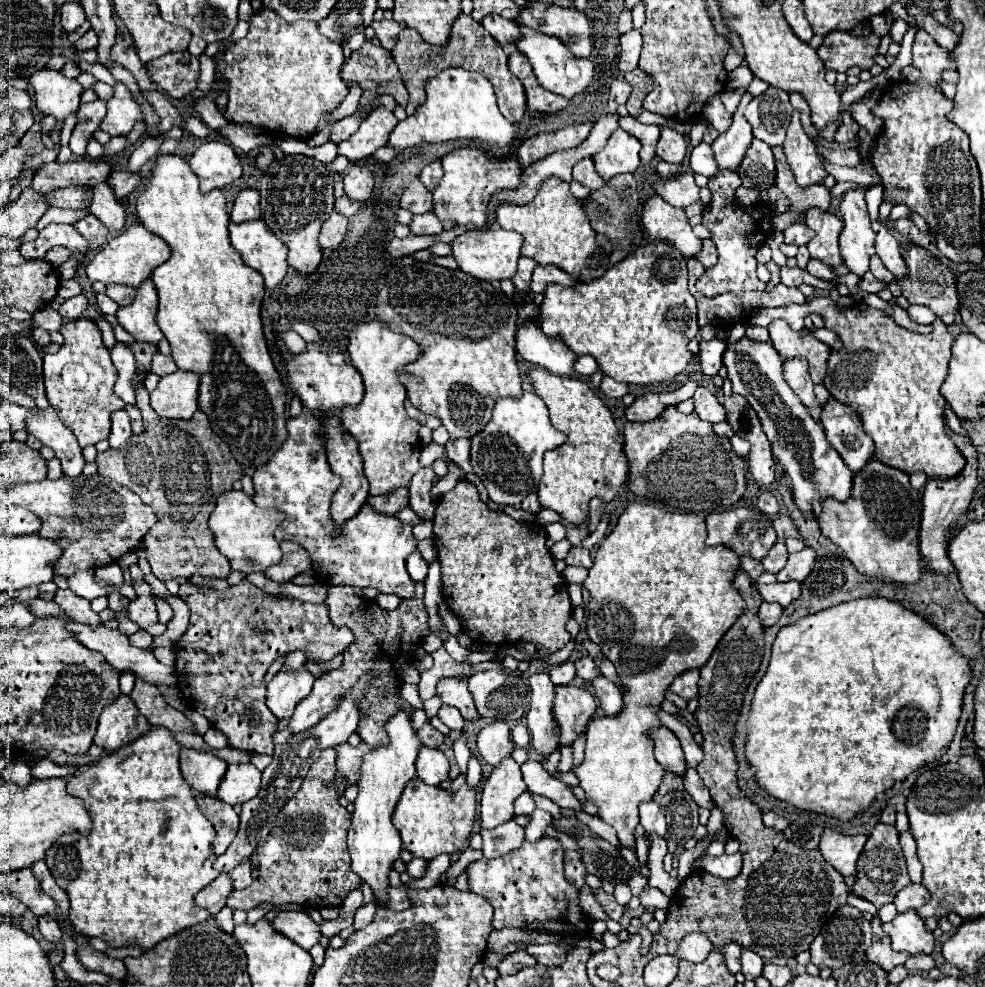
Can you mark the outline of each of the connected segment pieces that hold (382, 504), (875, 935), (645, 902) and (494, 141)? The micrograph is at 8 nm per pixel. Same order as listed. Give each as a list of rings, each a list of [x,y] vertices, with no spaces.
[[[400,489],[400,491],[394,491],[394,495],[382,495],[382,497],[376,497],[376,499],[368,499],[368,505],[382,513],[382,515],[396,515],[400,509],[404,509],[408,505],[408,489]]]
[[[876,917],[876,919],[872,919],[872,945],[866,951],[866,957],[872,963],[880,965],[884,971],[892,971],[896,965],[904,965],[904,961],[910,955],[908,953],[896,953],[890,947],[890,939],[882,931],[882,921]]]
[[[648,885],[640,891],[638,899],[640,899],[642,907],[650,909],[650,911],[654,911],[654,909],[664,909],[666,911],[668,905],[670,905],[670,899],[660,889],[654,889],[654,887],[648,887]]]
[[[456,67],[428,79],[426,101],[416,109],[414,115],[406,117],[398,123],[398,127],[394,127],[388,147],[392,147],[394,151],[402,151],[420,143],[442,143],[454,139],[478,139],[492,147],[506,147],[514,139],[514,127],[498,111],[490,81],[474,71]]]

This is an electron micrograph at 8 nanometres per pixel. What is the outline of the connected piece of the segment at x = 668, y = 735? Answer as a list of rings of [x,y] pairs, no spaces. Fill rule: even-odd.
[[[660,727],[656,731],[652,731],[652,739],[656,743],[656,761],[670,773],[684,777],[686,773],[686,761],[684,761],[684,751],[680,747],[680,741],[676,739],[676,735],[666,729]]]

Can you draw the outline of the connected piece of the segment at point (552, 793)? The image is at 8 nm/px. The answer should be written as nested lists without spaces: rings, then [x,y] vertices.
[[[526,761],[526,763],[522,765],[522,775],[524,775],[524,781],[526,781],[530,793],[548,797],[548,799],[554,801],[558,807],[582,811],[582,803],[574,797],[572,787],[568,787],[568,785],[562,783],[560,779],[552,777],[540,763],[536,763],[536,761]]]

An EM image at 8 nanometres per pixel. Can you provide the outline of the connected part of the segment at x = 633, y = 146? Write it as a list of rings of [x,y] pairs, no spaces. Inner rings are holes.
[[[616,129],[610,135],[606,147],[598,151],[592,159],[598,175],[604,181],[608,181],[620,173],[634,173],[636,167],[640,165],[638,153],[640,153],[640,141],[628,135],[624,129]]]

